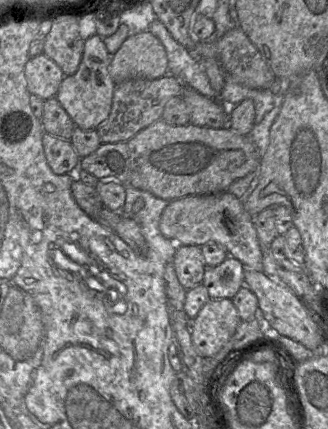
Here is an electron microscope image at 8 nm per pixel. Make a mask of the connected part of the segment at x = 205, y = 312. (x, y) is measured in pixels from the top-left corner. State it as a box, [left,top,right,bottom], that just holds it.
[190,299,241,358]

